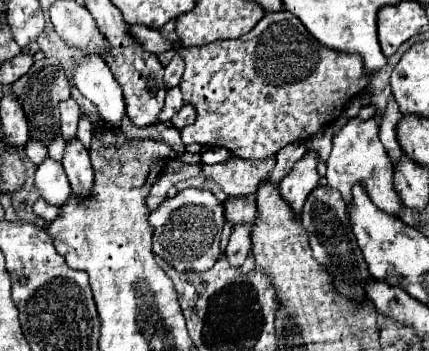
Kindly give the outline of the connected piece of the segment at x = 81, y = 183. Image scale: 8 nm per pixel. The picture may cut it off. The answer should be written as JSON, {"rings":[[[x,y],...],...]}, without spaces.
{"rings":[[[78,139],[66,141],[62,167],[64,167],[66,175],[68,175],[72,191],[76,195],[88,195],[92,191],[94,171],[92,171],[92,165],[90,165],[88,149]]]}

